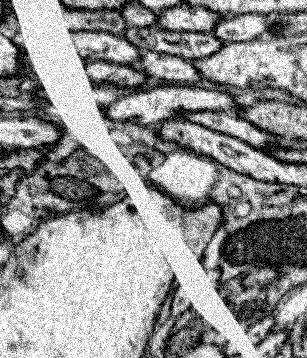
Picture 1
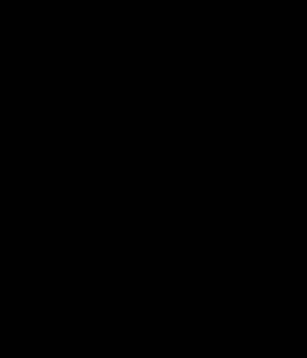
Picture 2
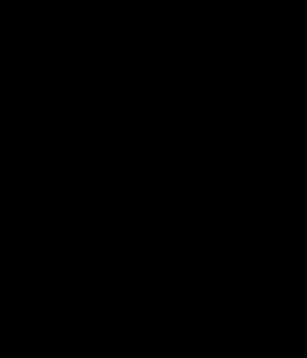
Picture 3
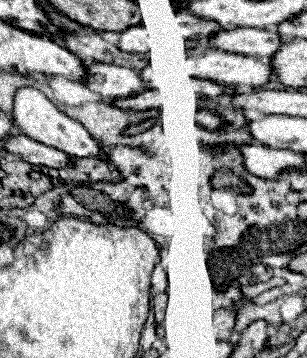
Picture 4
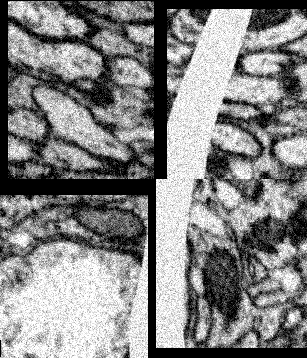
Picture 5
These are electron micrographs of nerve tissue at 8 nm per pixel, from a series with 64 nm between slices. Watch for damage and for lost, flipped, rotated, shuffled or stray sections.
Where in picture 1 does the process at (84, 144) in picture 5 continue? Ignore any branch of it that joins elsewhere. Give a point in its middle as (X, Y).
(7, 134)

